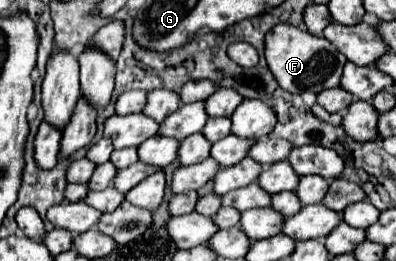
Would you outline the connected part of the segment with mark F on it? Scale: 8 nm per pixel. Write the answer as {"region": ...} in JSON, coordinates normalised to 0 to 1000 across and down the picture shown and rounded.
{"region":[[[720,88],[694,96],[694,111],[669,134],[669,226],[705,333],[730,356],[806,356],[811,341],[851,333],[866,249],[876,241],[876,218],[866,218],[821,142],[785,134]]]}

